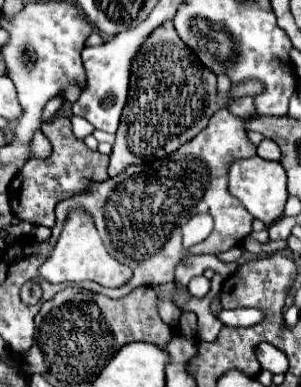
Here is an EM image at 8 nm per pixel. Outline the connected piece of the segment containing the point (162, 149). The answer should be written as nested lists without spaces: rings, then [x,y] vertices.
[[[163,23],[159,29],[155,29],[155,33],[151,33],[147,43],[135,57],[135,65],[131,71],[131,93],[129,93],[127,105],[123,109],[123,117],[121,117],[121,123],[117,129],[117,139],[113,143],[111,161],[109,161],[109,177],[119,175],[129,165],[143,165],[143,163],[161,159],[165,155],[171,155],[183,143],[191,141],[207,125],[207,121],[213,117],[213,113],[223,107],[233,111],[233,114],[241,119],[257,117],[253,98],[246,96],[236,100],[227,100],[227,95],[217,91],[215,73],[211,69],[207,69],[205,65],[201,65],[199,57],[177,37],[173,23]]]

